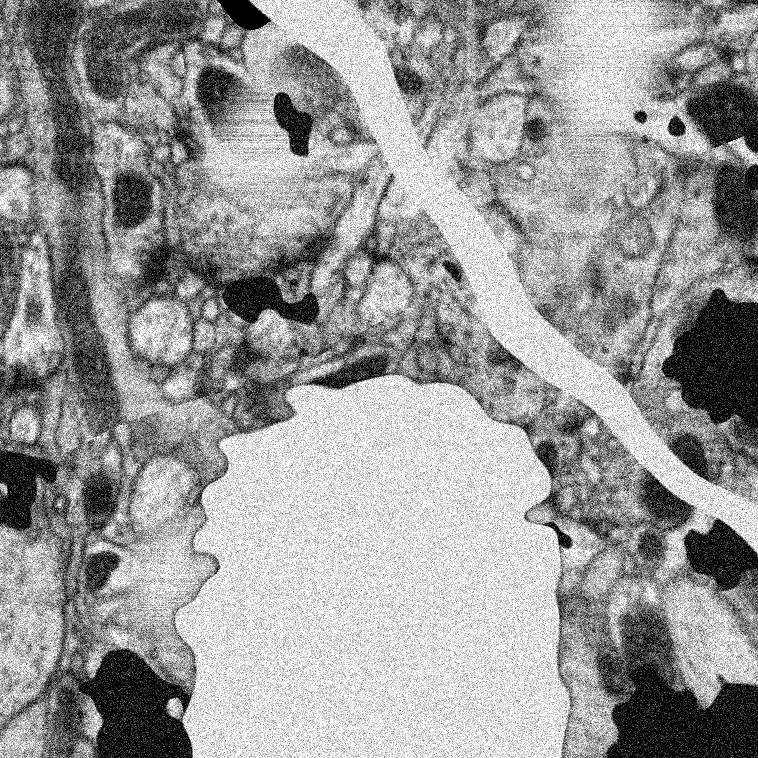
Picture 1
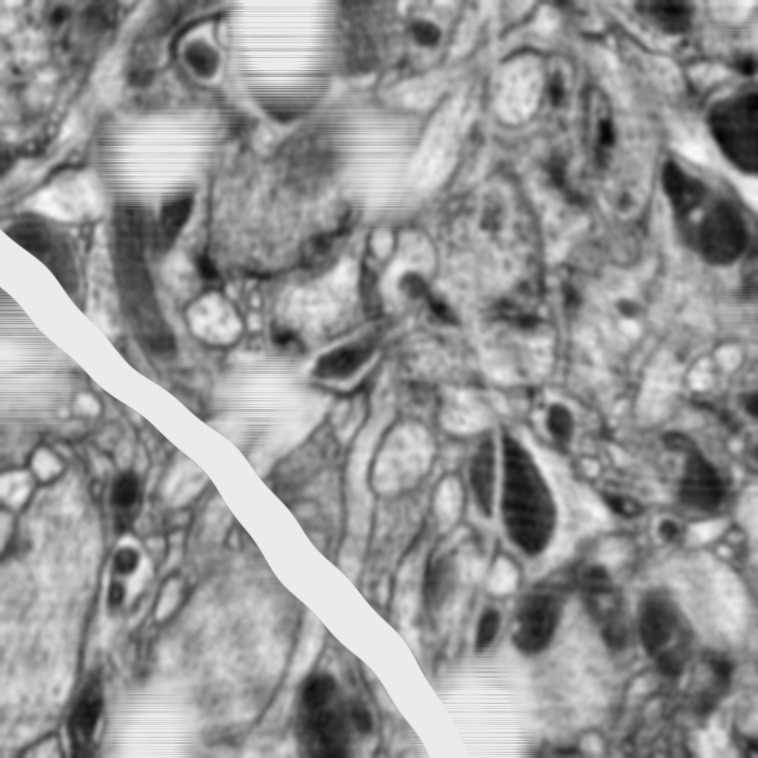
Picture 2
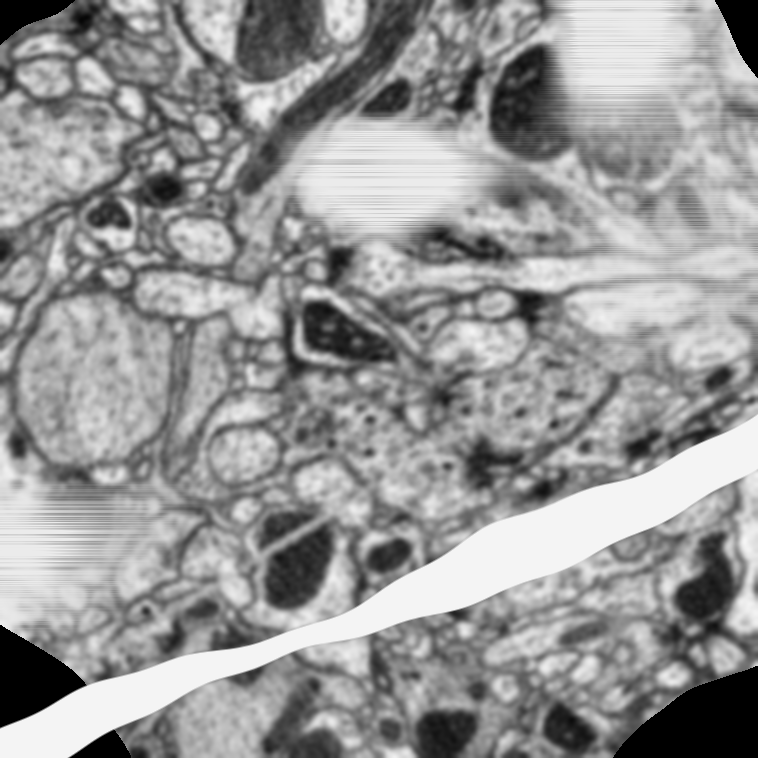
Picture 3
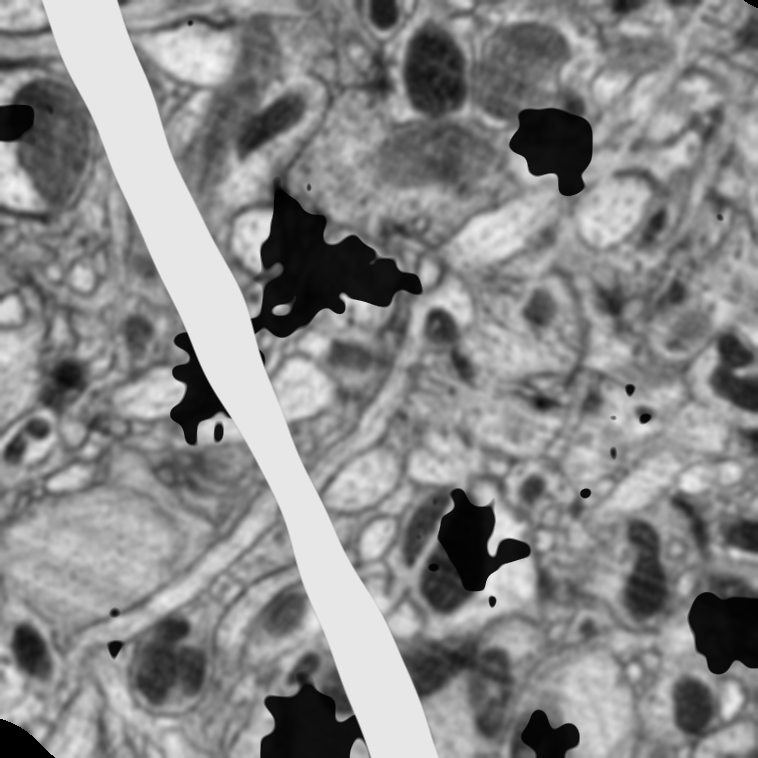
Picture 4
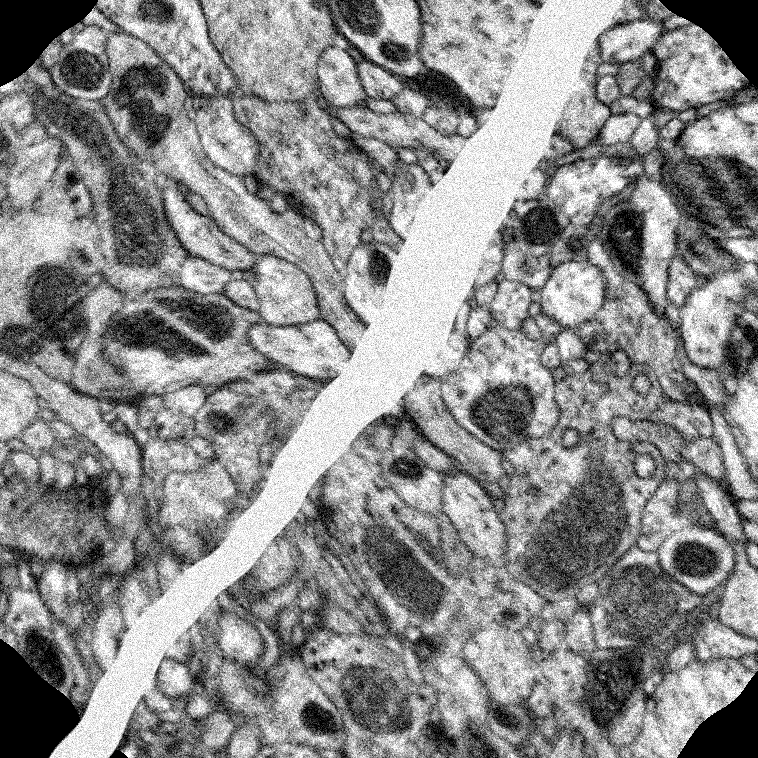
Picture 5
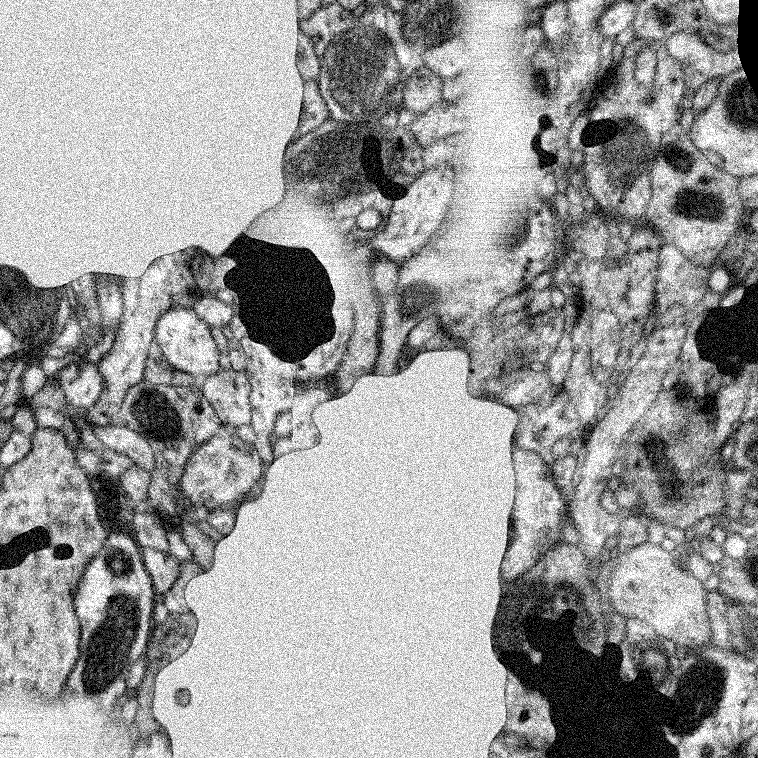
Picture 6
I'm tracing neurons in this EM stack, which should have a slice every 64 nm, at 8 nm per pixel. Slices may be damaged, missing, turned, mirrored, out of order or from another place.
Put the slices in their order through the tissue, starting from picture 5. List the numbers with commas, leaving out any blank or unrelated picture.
5, 6, 4, 2, 3, 1

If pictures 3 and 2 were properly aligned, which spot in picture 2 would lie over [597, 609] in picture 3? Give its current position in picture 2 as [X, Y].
[670, 319]

